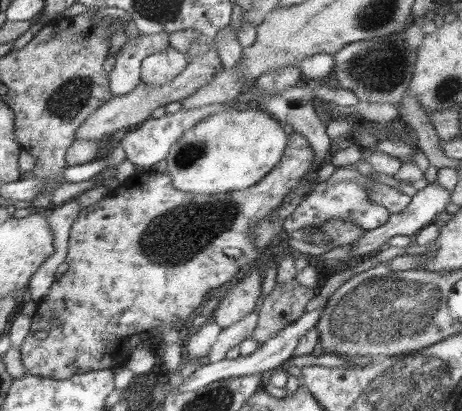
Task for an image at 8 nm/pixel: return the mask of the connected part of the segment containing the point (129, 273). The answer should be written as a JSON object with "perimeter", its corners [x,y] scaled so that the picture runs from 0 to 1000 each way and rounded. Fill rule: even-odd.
{"perimeter":[[[636,316],[628,328],[628,341],[621,341],[621,345],[623,353],[615,365],[615,377],[589,409],[589,416],[582,416],[558,445],[524,465],[450,474],[433,474],[429,470],[409,472],[398,465],[385,465],[372,453],[372,428],[368,428],[368,418],[364,418],[361,411],[351,421],[340,414],[312,411],[307,416],[294,416],[284,431],[260,445],[255,455],[242,455],[236,474],[225,477],[212,494],[190,499],[186,509],[175,509],[149,569],[145,594],[147,613],[141,628],[141,640],[147,642],[147,659],[143,659],[141,669],[136,667],[130,679],[117,684],[117,691],[108,698],[106,718],[95,718],[95,732],[87,732],[87,737],[80,740],[78,757],[67,771],[63,820],[45,842],[43,869],[54,908],[119,925],[147,922],[165,910],[190,908],[193,903],[216,898],[242,898],[253,891],[260,893],[260,888],[273,883],[286,854],[307,835],[314,835],[314,839],[335,859],[335,849],[340,849],[340,808],[348,805],[355,788],[385,783],[394,793],[403,791],[411,774],[431,759],[437,737],[442,737],[442,718],[446,718],[455,703],[468,703],[468,698],[491,691],[517,664],[524,650],[552,635],[563,611],[558,611],[552,591],[548,591],[548,562],[543,560],[558,547],[565,535],[571,535],[580,523],[593,518],[595,509],[606,504],[615,491],[617,479],[636,462],[636,455],[649,450],[649,440],[658,436],[658,426],[673,421],[671,411],[675,411],[675,401],[680,401],[682,375],[667,341],[662,341],[649,321]],[[489,603],[519,606],[524,623],[494,625],[494,620],[485,616],[485,606]],[[115,774],[123,774],[128,783],[113,788],[110,781]],[[82,805],[97,805],[104,813],[100,815],[100,825],[78,825],[78,810],[82,810]]]}

